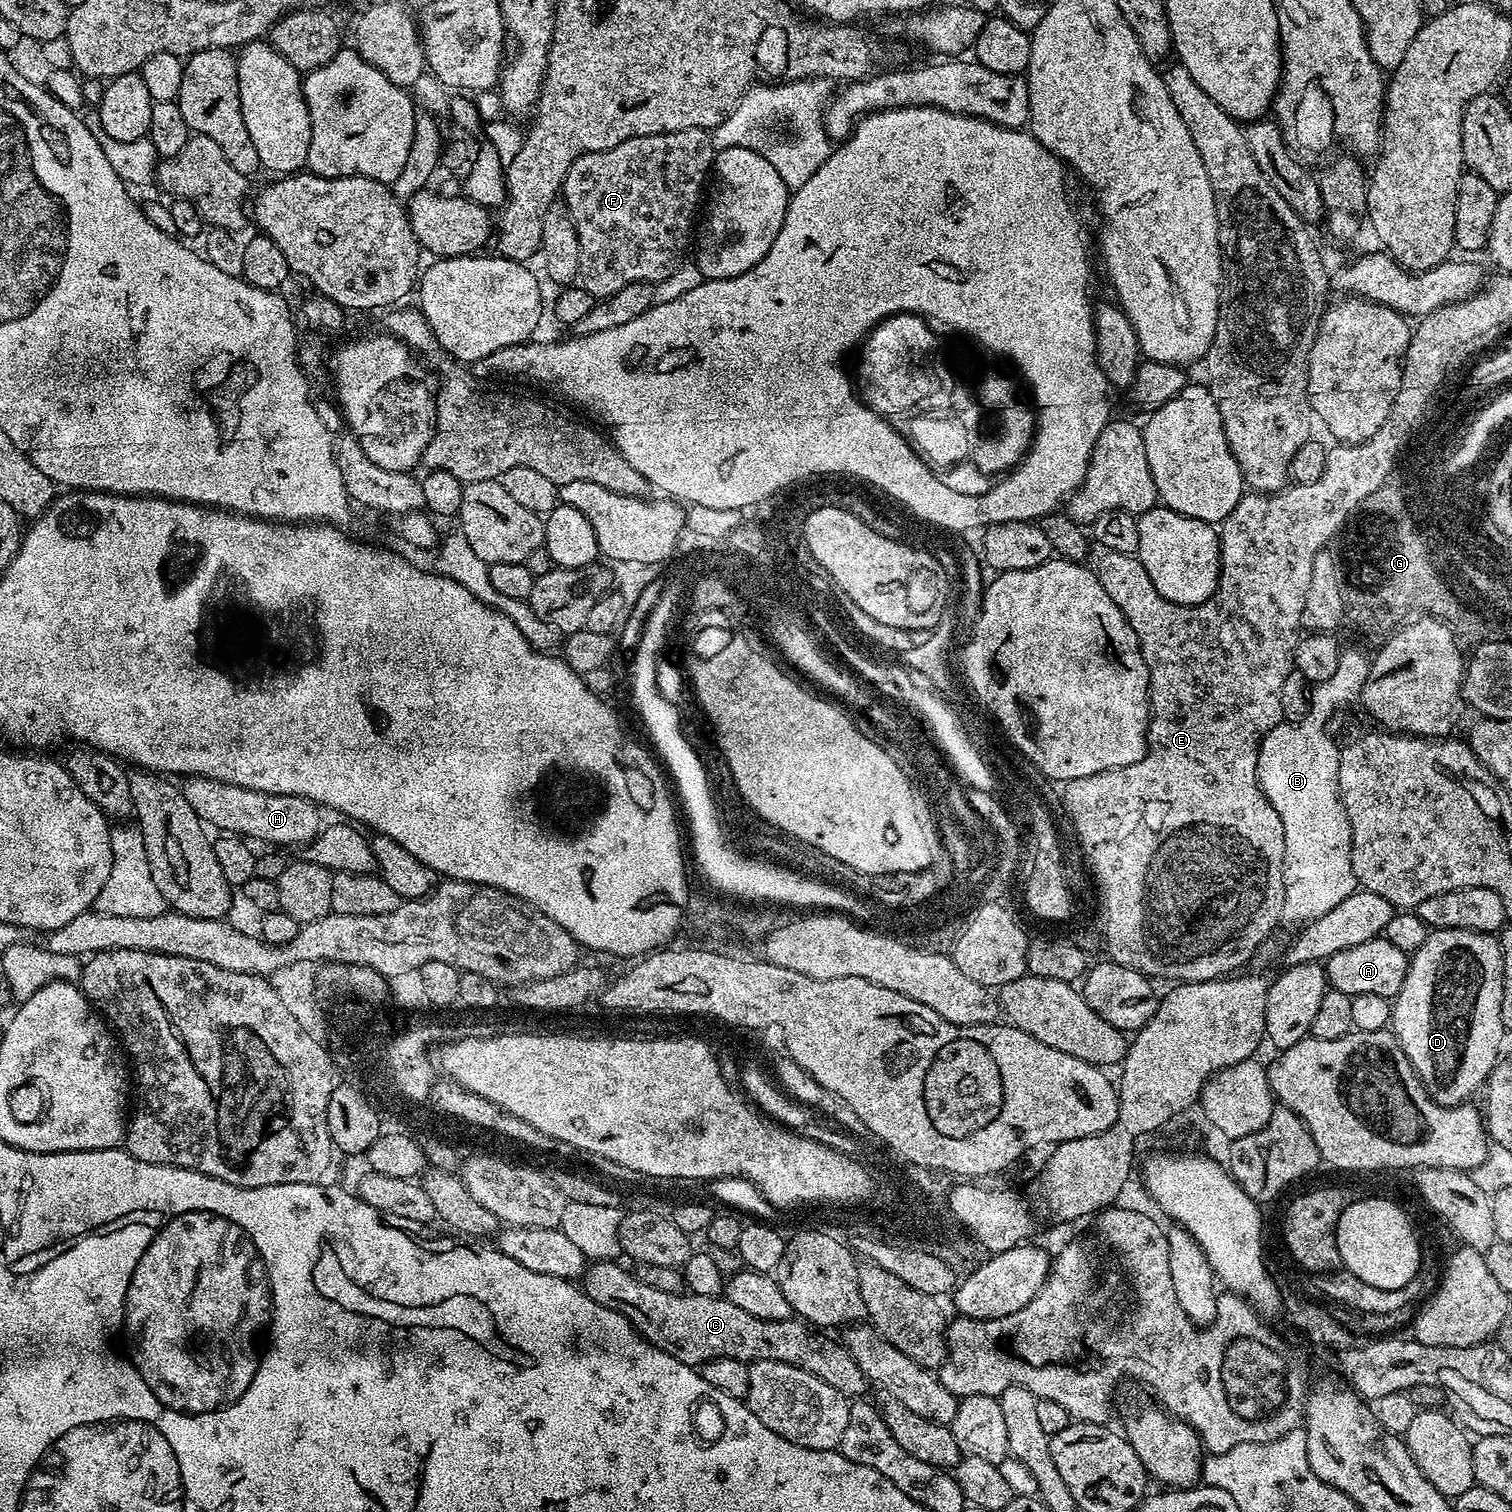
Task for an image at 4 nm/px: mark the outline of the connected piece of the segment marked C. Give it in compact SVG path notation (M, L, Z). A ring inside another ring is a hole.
M598 1260L589 1263L582 1277L584 1293L598 1306L606 1306L622 1318L626 1318L655 1348L670 1354L678 1362L699 1366L721 1356L751 1362L753 1360L777 1360L796 1364L802 1370L822 1378L834 1390L849 1398L860 1398L870 1388L867 1378L858 1370L858 1362L839 1339L827 1331L817 1331L799 1318L790 1320L763 1320L746 1314L723 1295L666 1294L666 1290L654 1290L626 1269L620 1262Z

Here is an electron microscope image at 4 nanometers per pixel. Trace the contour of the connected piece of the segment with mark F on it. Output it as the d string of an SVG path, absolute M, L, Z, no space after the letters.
M702 128L635 136L610 150L582 154L582 158L575 160L564 179L562 200L568 206L580 239L582 287L602 301L634 282L655 286L659 280L670 278L685 263L684 251L687 248L689 251L694 236L696 207L704 192L704 179L707 176L709 179L713 168L712 138Z

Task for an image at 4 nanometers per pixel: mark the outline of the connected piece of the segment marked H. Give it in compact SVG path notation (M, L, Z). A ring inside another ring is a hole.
M205 776L187 777L187 779L183 781L182 787L184 789L184 797L186 798L186 802L190 802L191 809L194 810L194 813L197 814L200 821L203 821L203 823L208 826L213 824L214 827L220 828L216 830L219 830L221 833L247 838L252 842L261 840L262 843L268 844L264 846L280 846L276 844L297 844L297 846L303 846L310 843L315 838L315 836L320 835L320 829L322 827L322 819L320 820L321 809L312 800L307 800L301 796L291 796L290 794L270 794L269 792L259 792L258 790L246 790L242 786L234 786L233 784L227 784L226 782L218 782L217 780L206 778Z

